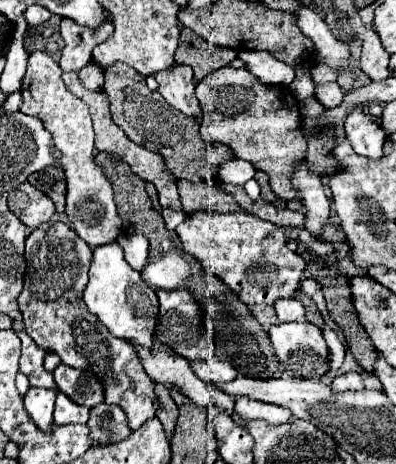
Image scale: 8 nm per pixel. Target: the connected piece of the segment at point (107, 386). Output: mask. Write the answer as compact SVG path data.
M50 223L48 229L34 229L26 237L26 273L24 273L24 289L18 297L20 311L24 315L24 325L28 335L44 349L60 355L62 363L74 369L84 369L94 375L100 373L100 381L104 387L104 401L116 403L124 409L128 423L132 429L138 429L144 421L156 415L160 401L154 393L156 383L148 377L148 373L142 367L142 361L134 347L126 341L118 341L118 337L110 335L110 331L86 309L86 303L82 301L82 293L88 283L88 269L92 261L92 249L76 235L76 231L66 223Z

